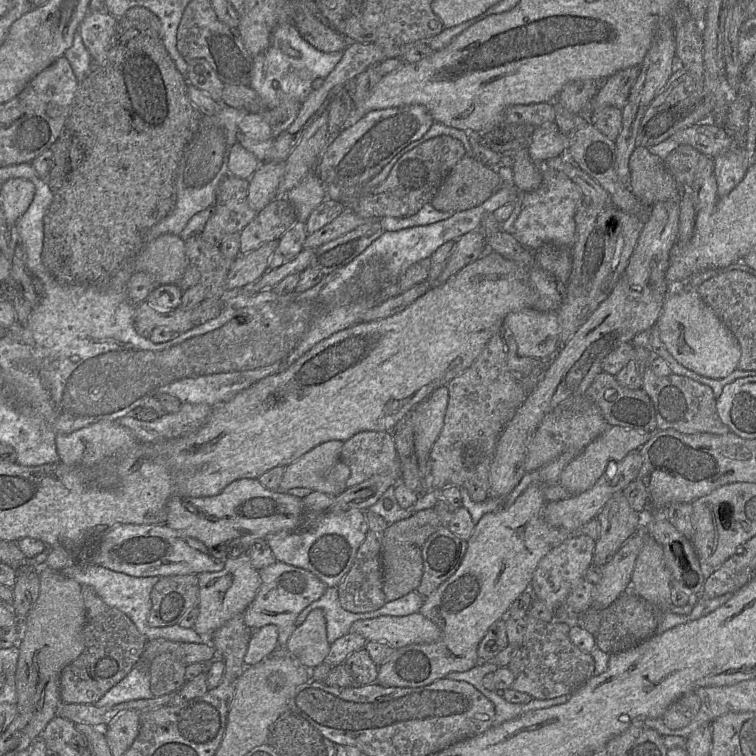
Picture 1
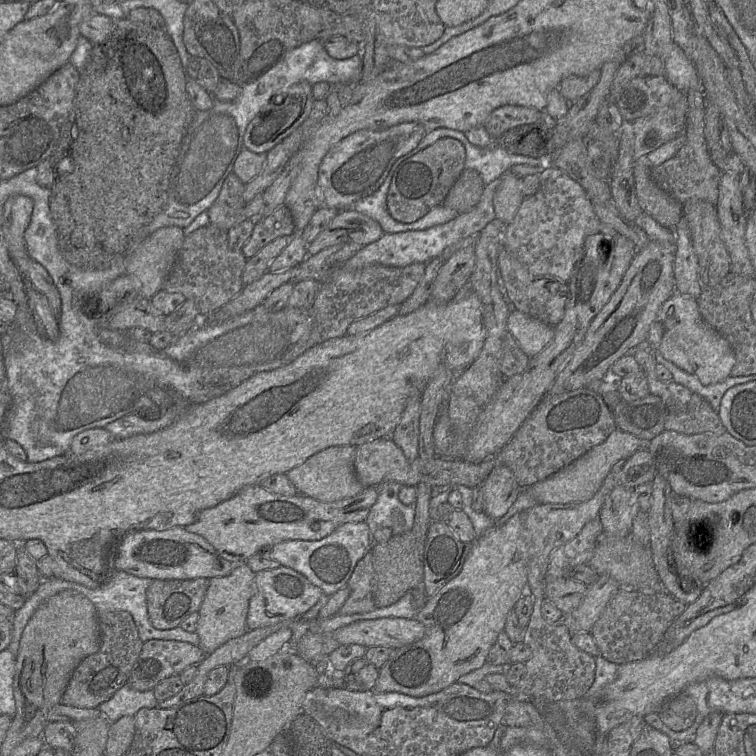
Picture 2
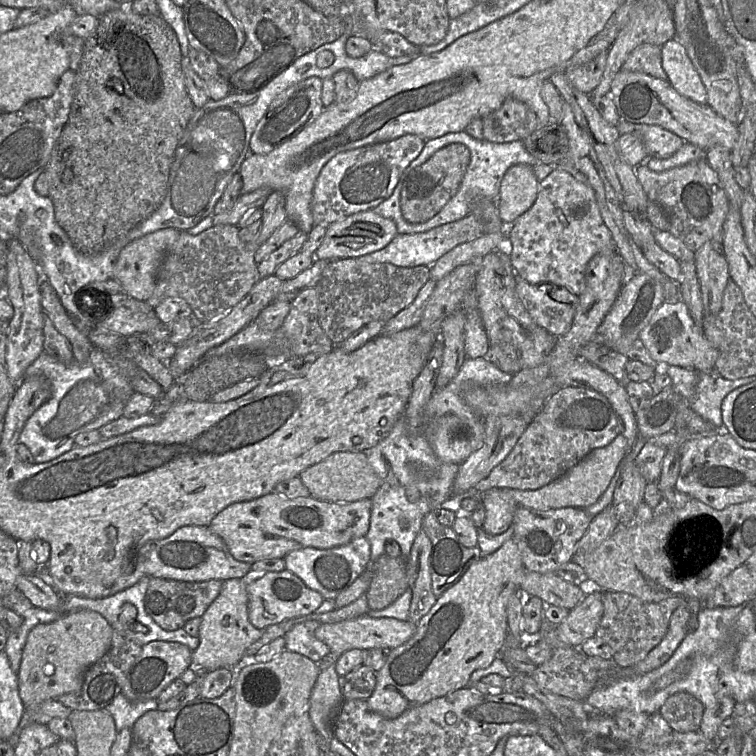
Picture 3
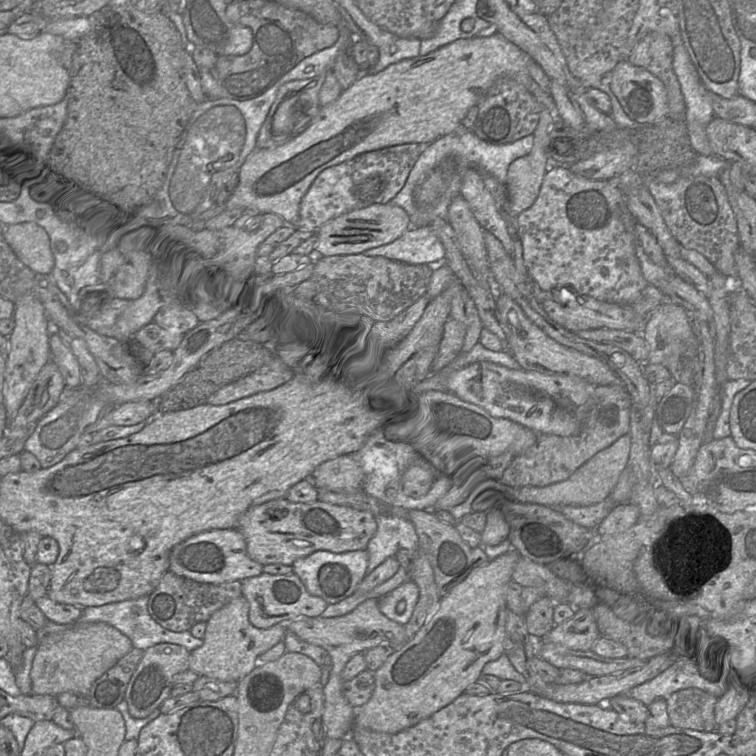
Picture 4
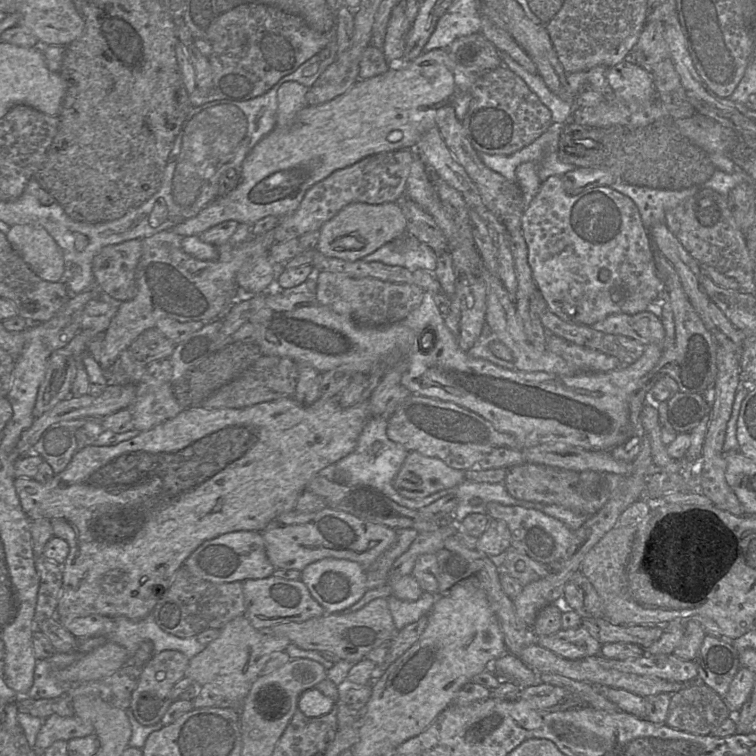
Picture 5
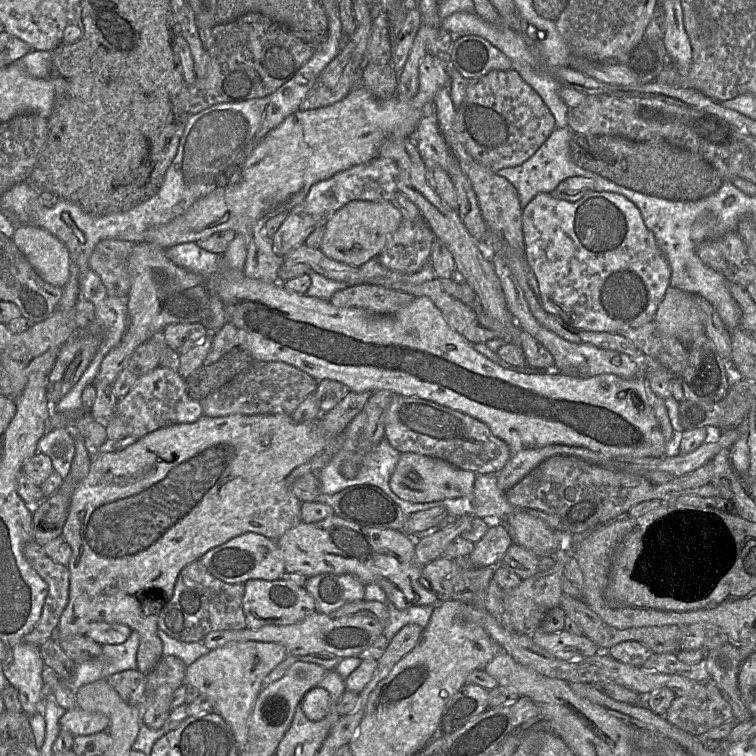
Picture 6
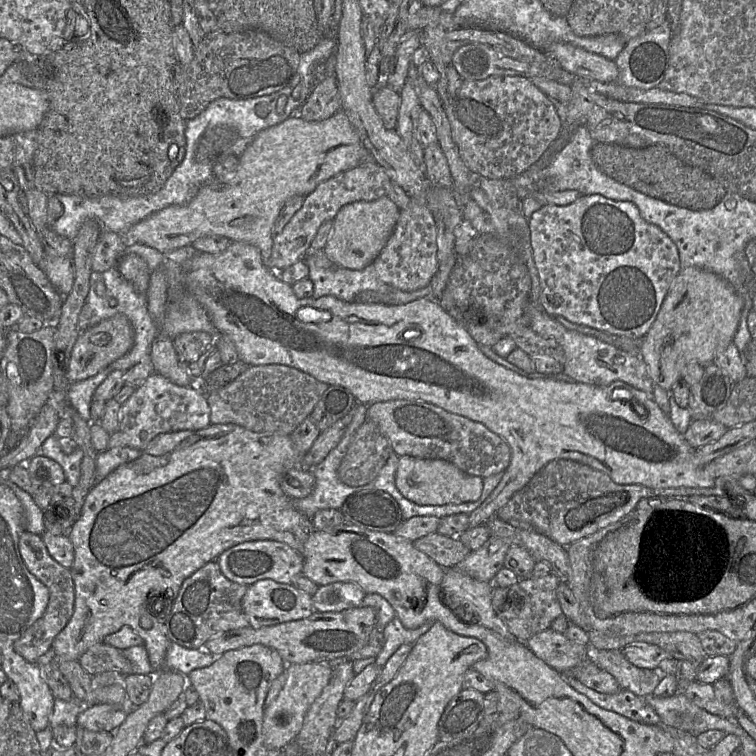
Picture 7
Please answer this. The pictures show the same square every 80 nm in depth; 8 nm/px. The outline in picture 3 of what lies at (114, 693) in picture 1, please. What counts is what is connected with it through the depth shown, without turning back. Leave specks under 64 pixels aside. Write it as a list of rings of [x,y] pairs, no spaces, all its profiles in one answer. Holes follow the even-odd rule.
[[[122,693],[104,709],[114,719],[117,731],[131,729],[137,719],[149,710],[156,710],[157,700],[131,702]]]

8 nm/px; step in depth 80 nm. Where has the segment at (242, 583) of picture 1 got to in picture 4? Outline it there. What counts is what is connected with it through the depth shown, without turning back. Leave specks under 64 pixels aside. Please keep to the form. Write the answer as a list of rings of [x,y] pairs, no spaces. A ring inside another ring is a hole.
[[[240,596],[217,610],[206,622],[201,647],[190,652],[189,669],[198,676],[207,676],[220,681],[237,683],[257,666],[257,658],[283,641],[286,629],[276,624],[267,629],[254,627],[248,618],[249,605]]]

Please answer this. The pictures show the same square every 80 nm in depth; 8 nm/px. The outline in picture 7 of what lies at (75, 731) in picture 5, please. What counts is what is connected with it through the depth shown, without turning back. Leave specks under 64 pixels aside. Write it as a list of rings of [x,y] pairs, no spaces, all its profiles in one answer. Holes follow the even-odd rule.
[[[95,704],[82,711],[76,726],[90,731],[115,731],[126,719],[127,712],[121,704]]]

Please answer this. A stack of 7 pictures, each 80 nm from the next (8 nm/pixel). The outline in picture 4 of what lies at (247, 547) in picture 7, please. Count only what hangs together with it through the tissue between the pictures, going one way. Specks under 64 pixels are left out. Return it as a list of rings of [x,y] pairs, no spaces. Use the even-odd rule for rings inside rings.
[[[213,529],[189,537],[175,545],[169,557],[169,571],[200,583],[220,584],[229,581],[240,581],[259,576],[263,573],[263,565],[252,560],[246,548],[246,540],[238,529]]]

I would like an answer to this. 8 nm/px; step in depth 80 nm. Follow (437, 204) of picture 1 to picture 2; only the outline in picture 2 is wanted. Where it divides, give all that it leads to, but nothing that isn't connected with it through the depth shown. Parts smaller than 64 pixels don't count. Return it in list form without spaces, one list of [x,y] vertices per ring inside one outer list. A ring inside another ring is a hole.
[[[465,169],[449,190],[442,205],[458,211],[460,214],[472,210],[480,201],[485,184],[480,174]]]

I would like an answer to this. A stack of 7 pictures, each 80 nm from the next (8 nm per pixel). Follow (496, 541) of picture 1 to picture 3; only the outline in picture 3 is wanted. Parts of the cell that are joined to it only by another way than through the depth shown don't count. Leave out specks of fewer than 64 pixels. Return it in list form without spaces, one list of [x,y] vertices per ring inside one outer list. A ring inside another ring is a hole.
[[[512,538],[494,553],[475,561],[453,586],[437,598],[434,606],[418,622],[414,635],[393,649],[384,666],[376,672],[376,687],[367,700],[369,710],[384,718],[395,719],[407,709],[469,686],[472,673],[491,665],[504,648],[508,633],[507,604],[511,595],[520,591],[525,572],[520,551]]]

